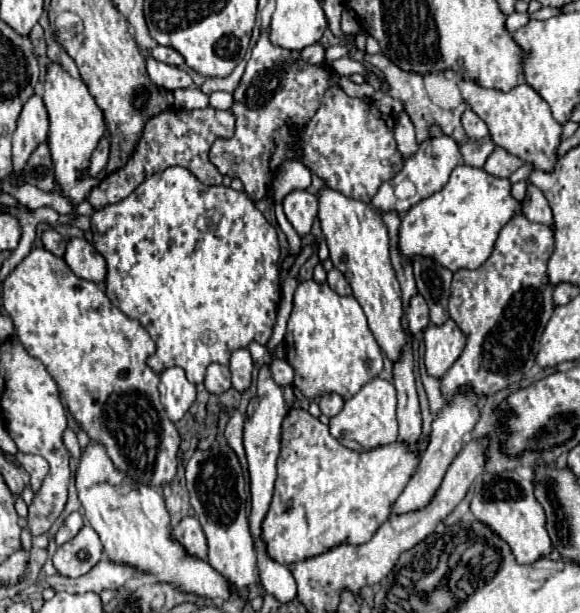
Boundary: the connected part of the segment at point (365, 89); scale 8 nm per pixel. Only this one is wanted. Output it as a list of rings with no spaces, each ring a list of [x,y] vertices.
[[[339,78],[339,86],[347,92],[347,94],[351,94],[351,96],[355,96],[355,98],[367,98],[367,100],[371,100],[371,96],[375,94],[375,88],[369,84],[369,82],[363,82],[363,84],[355,84],[355,82],[351,82],[349,78]]]

